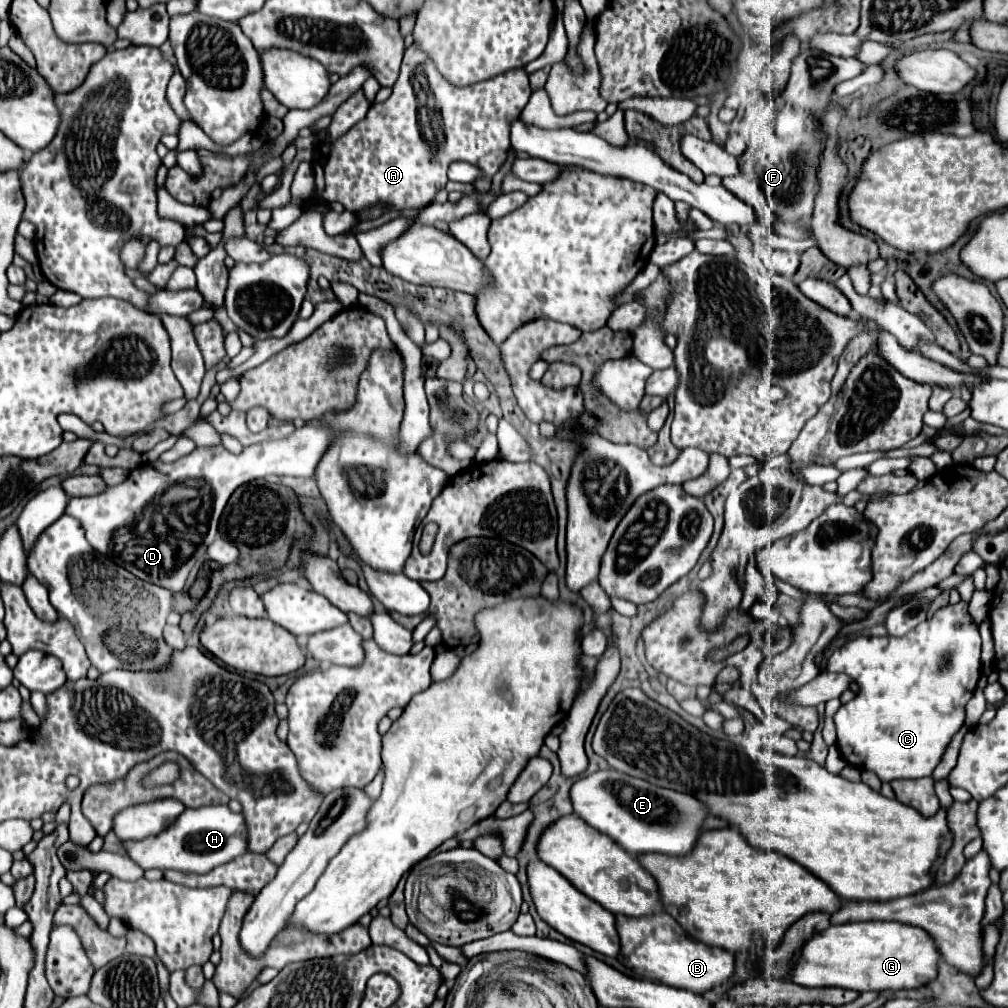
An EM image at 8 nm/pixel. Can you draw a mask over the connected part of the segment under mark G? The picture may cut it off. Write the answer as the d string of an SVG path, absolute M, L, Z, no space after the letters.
M894 921L830 925L804 945L792 981L804 987L842 987L858 993L920 989L938 977L940 959L934 939L920 927Z

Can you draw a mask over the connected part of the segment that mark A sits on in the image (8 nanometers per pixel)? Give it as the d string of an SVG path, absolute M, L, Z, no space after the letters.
M414 45L406 49L400 77L392 87L392 95L384 103L374 103L368 115L358 121L346 135L332 143L316 143L314 147L314 193L310 201L342 203L346 211L358 213L368 207L388 205L390 211L422 209L434 201L436 193L446 185L446 171L452 161L468 161L482 171L482 177L472 185L476 189L490 189L492 177L500 171L510 149L510 119L518 117L530 99L528 73L524 69L506 71L488 81L474 83L470 87L450 85L434 67L434 63L418 51Z

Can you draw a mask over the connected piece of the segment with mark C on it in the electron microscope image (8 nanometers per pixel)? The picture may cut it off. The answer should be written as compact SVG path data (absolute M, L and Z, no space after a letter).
M964 601L956 603L956 605L946 605L946 607L940 607L928 621L924 621L922 625L918 625L916 629L912 629L908 635L904 637L856 637L856 639L850 639L846 641L842 647L838 647L830 659L828 659L828 671L840 671L840 673L846 673L850 677L854 677L854 681L858 683L858 693L856 697L842 705L836 715L834 715L834 723L836 723L836 733L838 733L838 749L844 757L846 763L854 765L854 767L860 767L860 769L866 769L866 771L874 771L880 781L892 781L892 779L920 779L920 777L928 777L932 775L932 771L936 769L936 765L942 761L942 755L946 751L946 747L950 745L950 741L954 739L954 735L962 729L964 725L964 707L966 703L970 701L974 689L976 689L976 683L980 679L980 667L982 667L982 661L980 661L980 633L978 633L978 625L972 621L970 613L968 613L968 605Z

